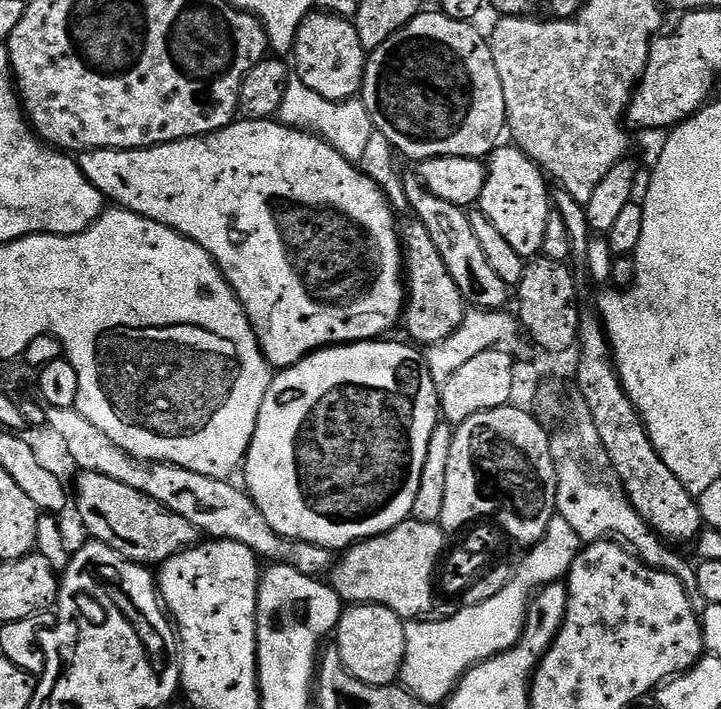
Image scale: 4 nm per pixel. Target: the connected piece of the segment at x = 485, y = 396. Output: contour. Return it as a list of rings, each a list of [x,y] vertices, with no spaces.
[[[503,347],[482,350],[476,357],[470,358],[470,362],[465,362],[459,370],[454,370],[450,378],[442,381],[438,391],[443,423],[459,426],[466,422],[466,418],[474,418],[474,414],[509,407],[516,360],[508,352],[511,351]]]

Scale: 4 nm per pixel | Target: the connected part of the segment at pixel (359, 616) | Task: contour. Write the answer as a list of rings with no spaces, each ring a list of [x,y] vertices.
[[[354,604],[343,609],[334,631],[334,646],[354,678],[374,686],[395,684],[406,654],[405,621],[381,604]]]

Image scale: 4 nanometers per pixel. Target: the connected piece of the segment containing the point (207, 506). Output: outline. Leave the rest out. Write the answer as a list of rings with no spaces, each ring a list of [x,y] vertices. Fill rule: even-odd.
[[[44,408],[47,427],[56,431],[64,448],[76,459],[80,472],[106,474],[114,478],[114,482],[122,482],[122,486],[130,486],[130,490],[138,490],[159,504],[164,504],[174,514],[182,514],[186,522],[190,522],[205,537],[217,540],[233,540],[246,546],[257,556],[272,564],[285,564],[294,567],[304,575],[324,578],[331,573],[334,563],[334,552],[331,548],[323,548],[314,542],[291,540],[279,536],[262,518],[262,510],[252,501],[243,487],[235,488],[228,478],[198,474],[194,470],[186,470],[177,464],[157,464],[147,460],[135,460],[126,454],[94,422],[82,418],[75,408]],[[268,559],[268,560],[267,560]]]

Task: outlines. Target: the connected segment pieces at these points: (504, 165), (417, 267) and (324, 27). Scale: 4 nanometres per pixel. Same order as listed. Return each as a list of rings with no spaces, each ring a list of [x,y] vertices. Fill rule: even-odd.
[[[515,146],[504,147],[497,147],[487,161],[488,177],[478,201],[478,208],[486,214],[486,218],[490,218],[490,222],[494,222],[494,227],[501,232],[502,238],[506,238],[506,242],[510,242],[510,246],[518,255],[536,258],[541,255],[546,238],[546,222],[550,211],[550,188],[548,192],[548,186],[544,182],[546,181],[545,175],[526,153],[521,152]]]
[[[415,218],[409,221],[408,225],[400,228],[406,269],[406,307],[402,328],[408,331],[407,339],[413,345],[427,346],[450,338],[461,328],[466,301],[454,278],[450,278],[450,270],[446,270],[446,262],[442,262],[442,254],[438,254],[438,246],[434,246],[426,226],[422,226]]]
[[[319,10],[309,12],[298,28],[295,56],[295,79],[306,82],[314,94],[322,94],[322,98],[331,100],[355,100],[361,95],[366,53],[362,38],[358,38],[356,25],[349,17]]]

